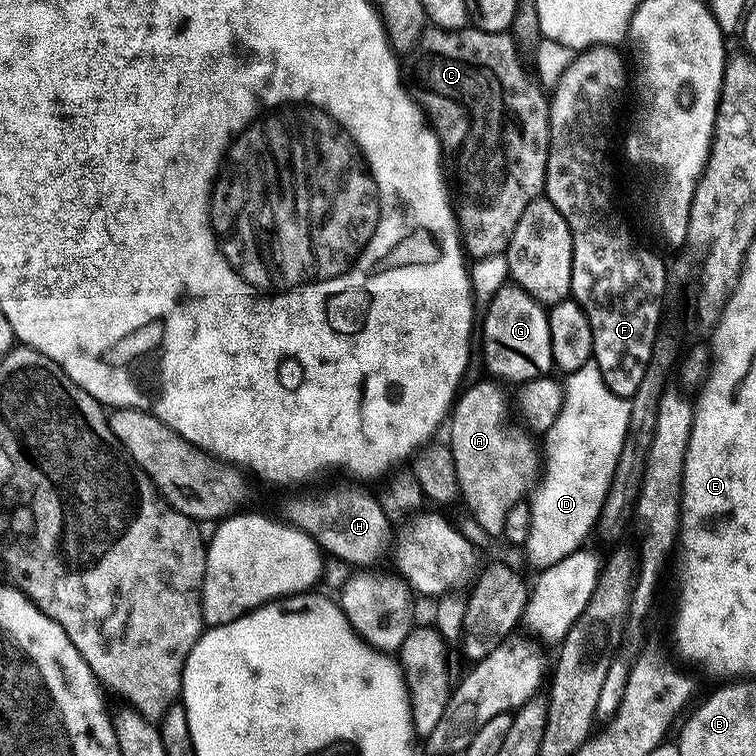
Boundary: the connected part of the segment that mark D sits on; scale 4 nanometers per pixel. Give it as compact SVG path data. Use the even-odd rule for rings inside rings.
M589 362L567 377L564 384L564 405L554 426L548 429L544 438L545 445L542 446L546 455L546 461L542 466L542 479L530 500L532 525L526 549L528 548L528 560L536 570L554 566L571 552L577 551L583 545L580 543L587 538L588 531L597 525L604 500L616 476L616 467L624 449L624 441L628 439L631 413L631 403L625 397L609 390L596 363Z

